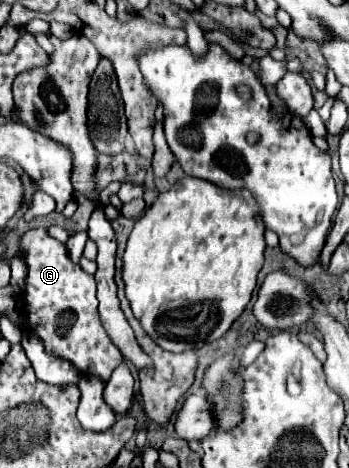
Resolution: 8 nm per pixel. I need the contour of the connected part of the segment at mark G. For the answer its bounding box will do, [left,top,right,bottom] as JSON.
[17,227,123,381]

